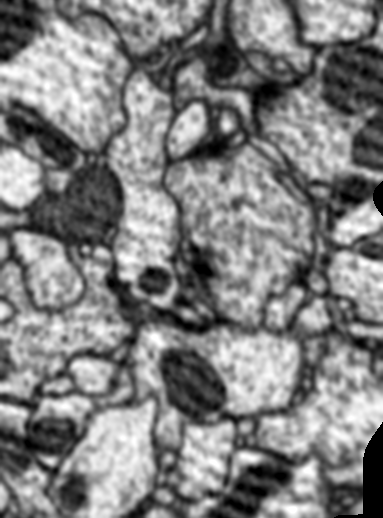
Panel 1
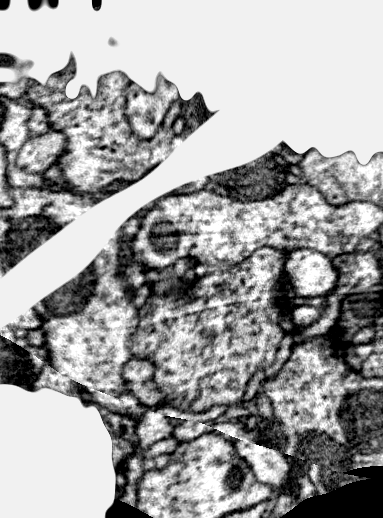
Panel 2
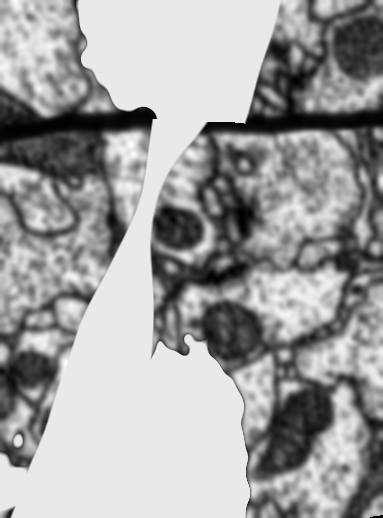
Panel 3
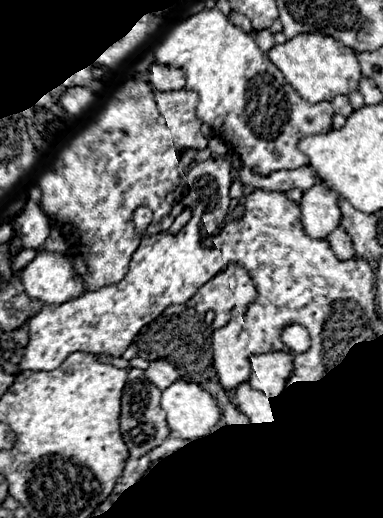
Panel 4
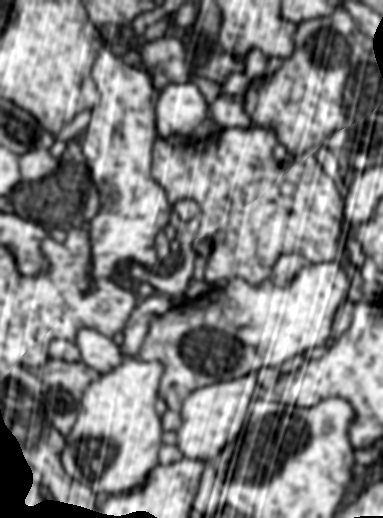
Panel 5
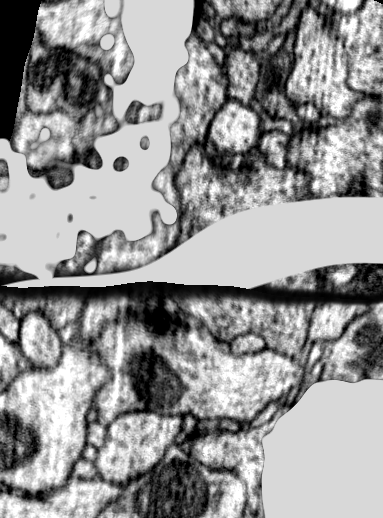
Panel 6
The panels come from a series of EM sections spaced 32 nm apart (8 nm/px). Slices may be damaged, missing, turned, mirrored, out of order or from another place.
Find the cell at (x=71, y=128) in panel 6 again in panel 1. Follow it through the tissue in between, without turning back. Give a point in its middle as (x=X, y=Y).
(x=17, y=181)

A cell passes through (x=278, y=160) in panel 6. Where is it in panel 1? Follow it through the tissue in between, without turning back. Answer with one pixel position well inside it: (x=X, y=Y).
(x=227, y=125)

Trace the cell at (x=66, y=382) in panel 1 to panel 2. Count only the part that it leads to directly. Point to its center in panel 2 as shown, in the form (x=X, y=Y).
(x=38, y=126)

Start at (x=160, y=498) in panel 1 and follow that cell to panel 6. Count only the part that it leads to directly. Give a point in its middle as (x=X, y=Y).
(x=84, y=469)

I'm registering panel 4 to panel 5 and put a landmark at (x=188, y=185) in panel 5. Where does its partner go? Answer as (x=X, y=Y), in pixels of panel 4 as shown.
(x=120, y=231)

